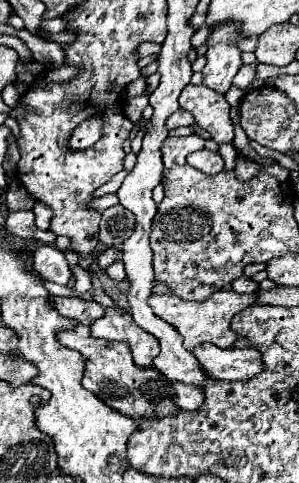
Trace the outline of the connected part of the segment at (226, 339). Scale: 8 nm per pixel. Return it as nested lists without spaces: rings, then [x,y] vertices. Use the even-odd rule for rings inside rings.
[[[216,291],[212,293],[206,301],[184,301],[180,297],[174,297],[174,295],[166,295],[166,293],[152,293],[148,297],[148,305],[152,307],[152,311],[156,313],[156,317],[160,317],[162,321],[170,323],[184,339],[184,347],[188,351],[192,351],[196,345],[200,343],[206,343],[210,341],[212,345],[216,347],[222,347],[222,349],[228,349],[234,345],[234,341],[238,339],[236,333],[230,329],[230,319],[250,307],[252,303],[256,301],[256,295],[240,295],[236,291]]]

